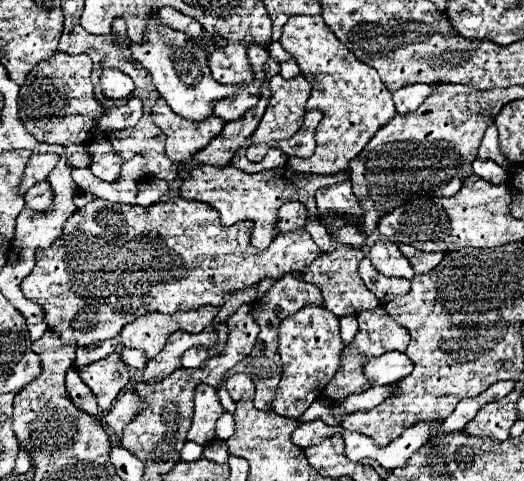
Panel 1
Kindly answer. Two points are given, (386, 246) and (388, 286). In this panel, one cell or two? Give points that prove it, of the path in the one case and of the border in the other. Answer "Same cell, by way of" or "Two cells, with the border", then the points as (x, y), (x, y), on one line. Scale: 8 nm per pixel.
Two cells, with the border (366, 255), (370, 258), (377, 272), (382, 273), (382, 275), (411, 280)

